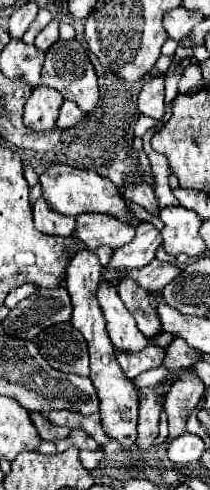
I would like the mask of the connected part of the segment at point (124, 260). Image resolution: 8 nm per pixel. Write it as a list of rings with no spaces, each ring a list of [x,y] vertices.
[[[141,221],[135,231],[133,241],[129,245],[113,251],[113,257],[107,265],[107,269],[131,271],[131,269],[141,269],[141,267],[149,265],[155,257],[157,247],[161,245],[161,241],[163,241],[161,233],[149,221]]]

